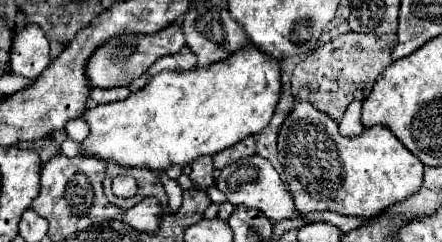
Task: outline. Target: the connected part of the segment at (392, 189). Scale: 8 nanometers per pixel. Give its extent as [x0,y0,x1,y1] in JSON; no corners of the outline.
[277,101,423,217]

